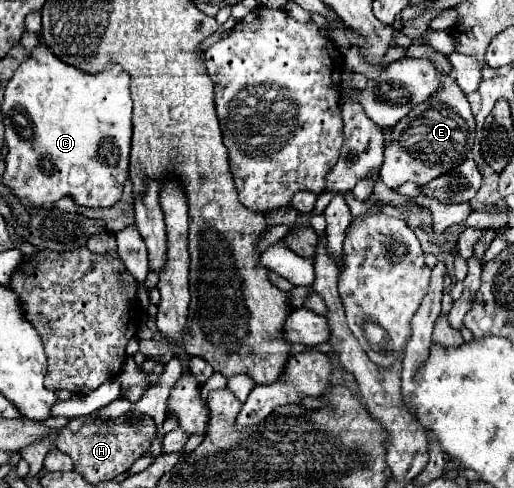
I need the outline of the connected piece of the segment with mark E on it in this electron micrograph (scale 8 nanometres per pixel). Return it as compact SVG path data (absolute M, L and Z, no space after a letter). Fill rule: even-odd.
M446 76L446 84L434 96L430 96L426 104L418 104L418 108L414 108L392 128L392 142L384 152L380 180L388 188L396 190L404 182L424 186L430 180L454 170L460 164L460 158L464 162L472 152L474 128L476 122L462 88L454 78Z

